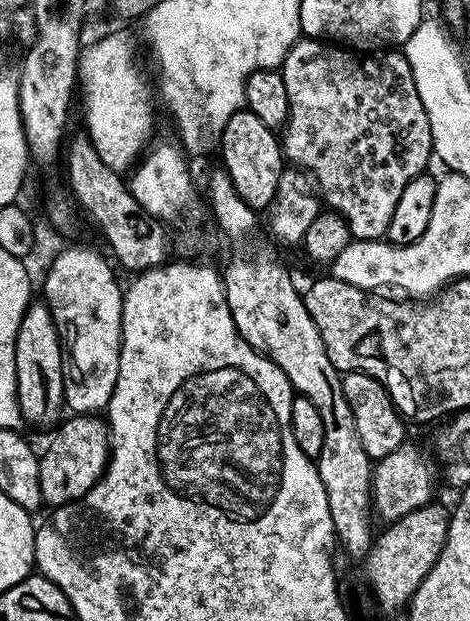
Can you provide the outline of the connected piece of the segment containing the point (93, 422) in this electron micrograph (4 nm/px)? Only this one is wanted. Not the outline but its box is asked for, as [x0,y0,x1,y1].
[38,415,110,506]

